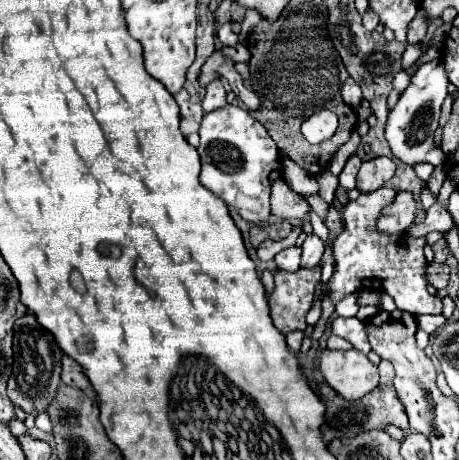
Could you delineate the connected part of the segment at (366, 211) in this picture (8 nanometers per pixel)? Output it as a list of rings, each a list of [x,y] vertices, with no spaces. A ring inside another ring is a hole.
[[[380,188],[374,194],[360,194],[354,202],[346,204],[344,232],[334,240],[334,256],[336,268],[328,282],[328,294],[332,302],[340,302],[354,290],[382,290],[394,298],[396,306],[414,316],[418,314],[442,314],[442,300],[438,296],[430,296],[426,290],[426,268],[428,262],[424,258],[424,246],[428,244],[425,237],[413,238],[407,233],[392,234],[380,232],[376,228],[376,220],[380,218],[382,208],[394,202],[398,190]],[[406,242],[406,244],[404,244]]]

